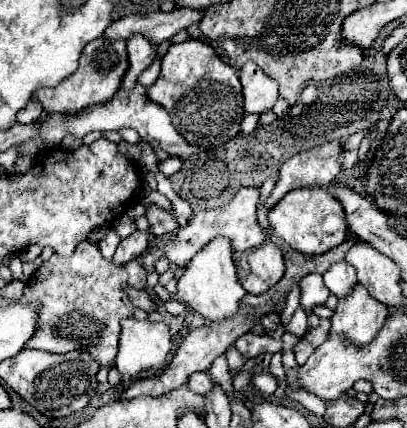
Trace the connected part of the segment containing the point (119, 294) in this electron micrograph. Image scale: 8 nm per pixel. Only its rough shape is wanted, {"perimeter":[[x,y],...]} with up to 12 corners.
{"perimeter":[[96,244],[50,256],[20,304],[40,302],[24,344],[84,348],[114,364],[126,288],[142,290],[138,260],[116,266]]}

